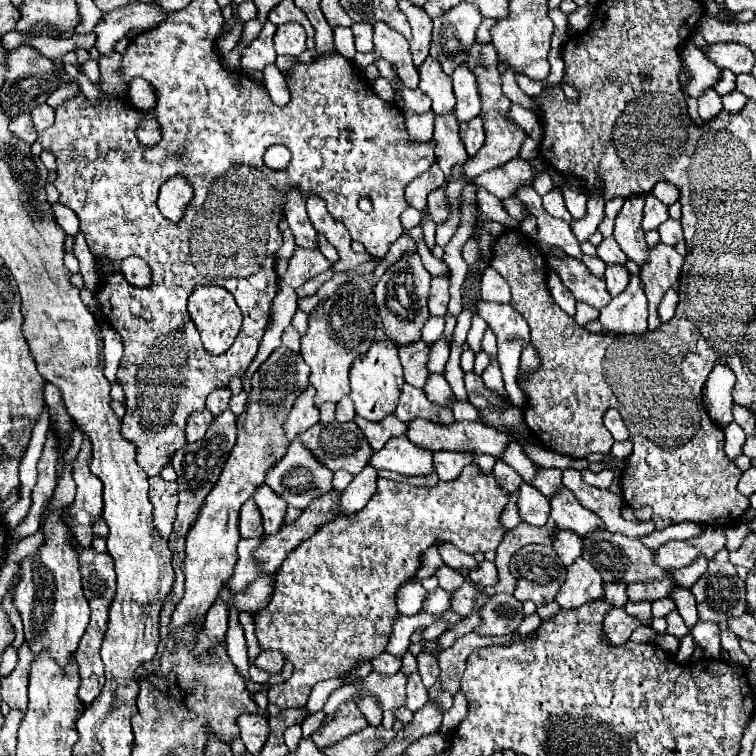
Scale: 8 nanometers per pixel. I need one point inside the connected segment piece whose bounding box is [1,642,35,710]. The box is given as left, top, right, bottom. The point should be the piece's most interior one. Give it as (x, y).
(13, 687)

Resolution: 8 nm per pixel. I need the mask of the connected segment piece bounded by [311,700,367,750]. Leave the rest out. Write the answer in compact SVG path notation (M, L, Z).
M351 700L349 704L341 704L341 708L333 716L329 716L323 722L323 726L311 736L311 740L319 750L323 750L347 738L349 734L363 730L365 726L367 726L367 720L365 716L361 716L357 708L357 700Z

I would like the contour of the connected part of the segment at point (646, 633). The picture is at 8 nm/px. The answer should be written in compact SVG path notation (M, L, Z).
M639 626L633 634L631 634L631 642L645 642L645 644L649 644L649 642L653 642L655 640L655 630L651 628L651 626Z

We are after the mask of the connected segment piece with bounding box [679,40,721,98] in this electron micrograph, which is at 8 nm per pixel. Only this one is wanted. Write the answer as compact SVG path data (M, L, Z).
M691 40L683 44L679 54L681 54L681 60L685 62L685 68L689 74L685 92L693 98L699 98L705 88L711 88L717 82L717 76L721 70L711 60L705 60L703 52L699 48L695 48L695 44Z

